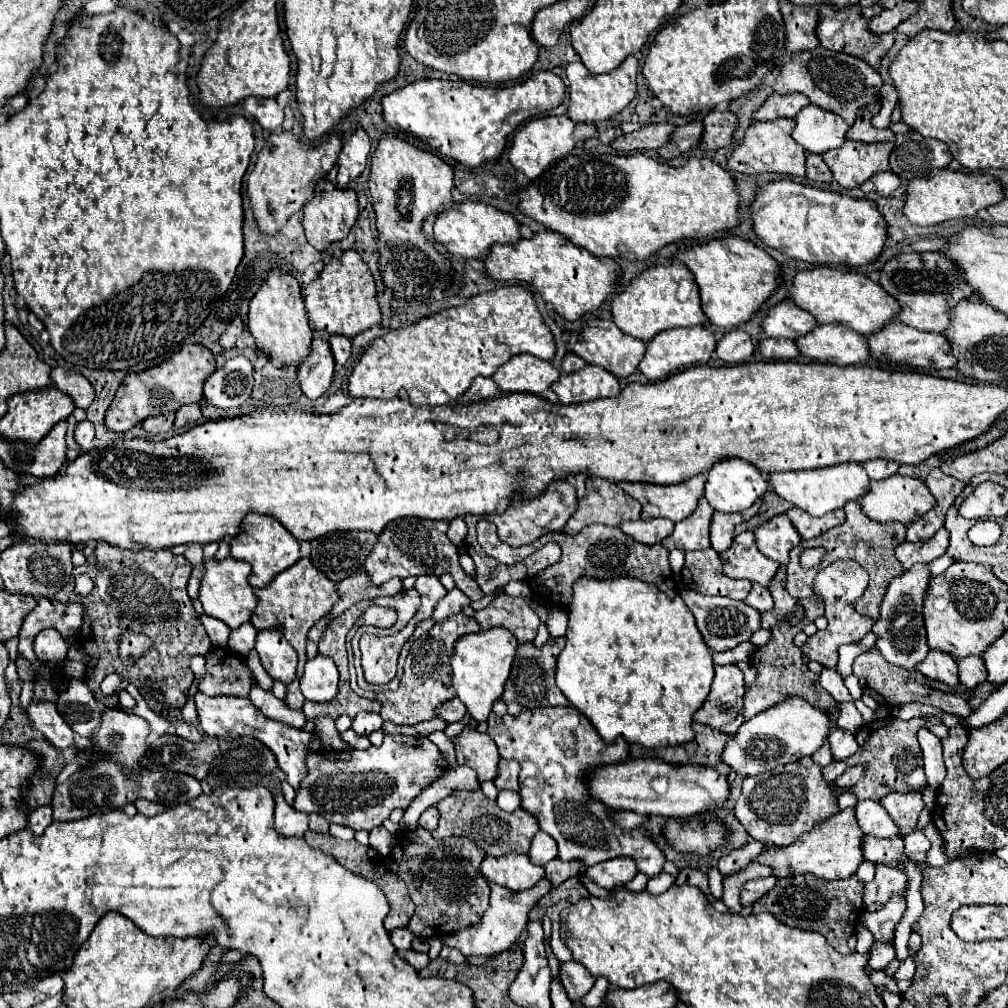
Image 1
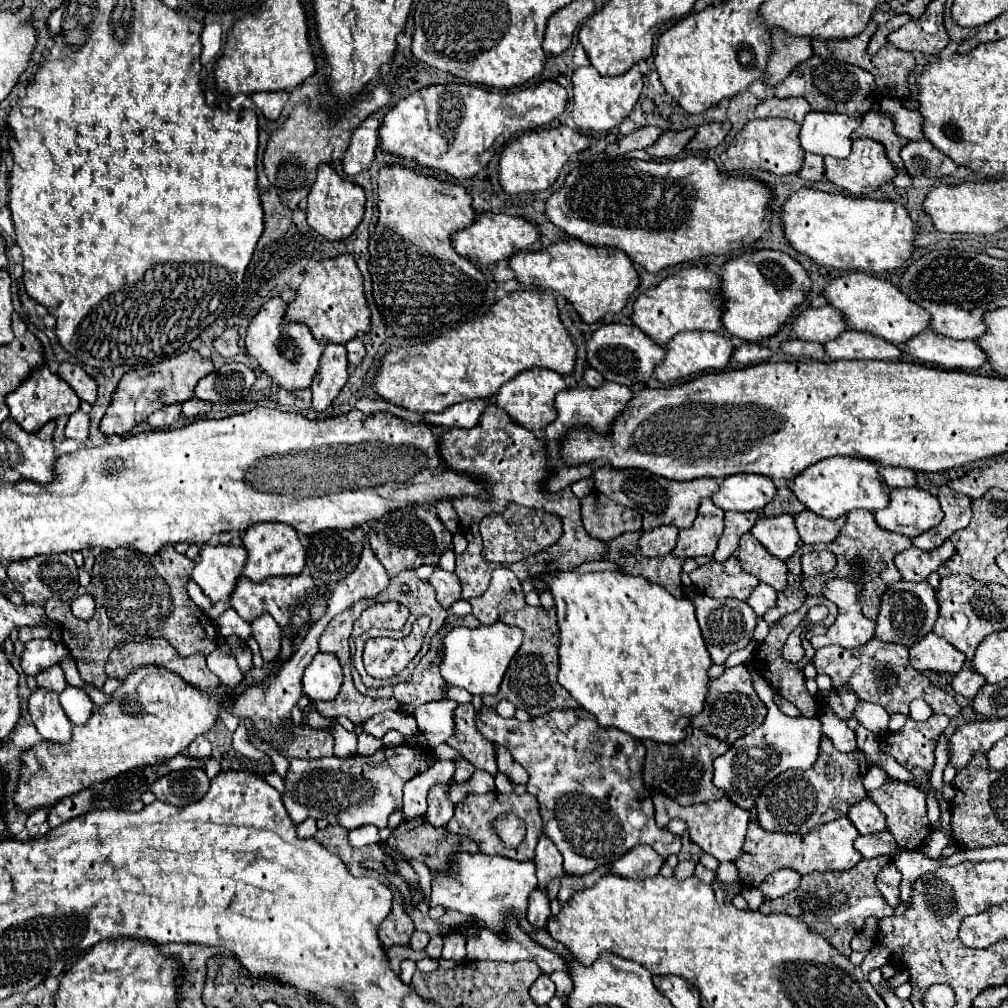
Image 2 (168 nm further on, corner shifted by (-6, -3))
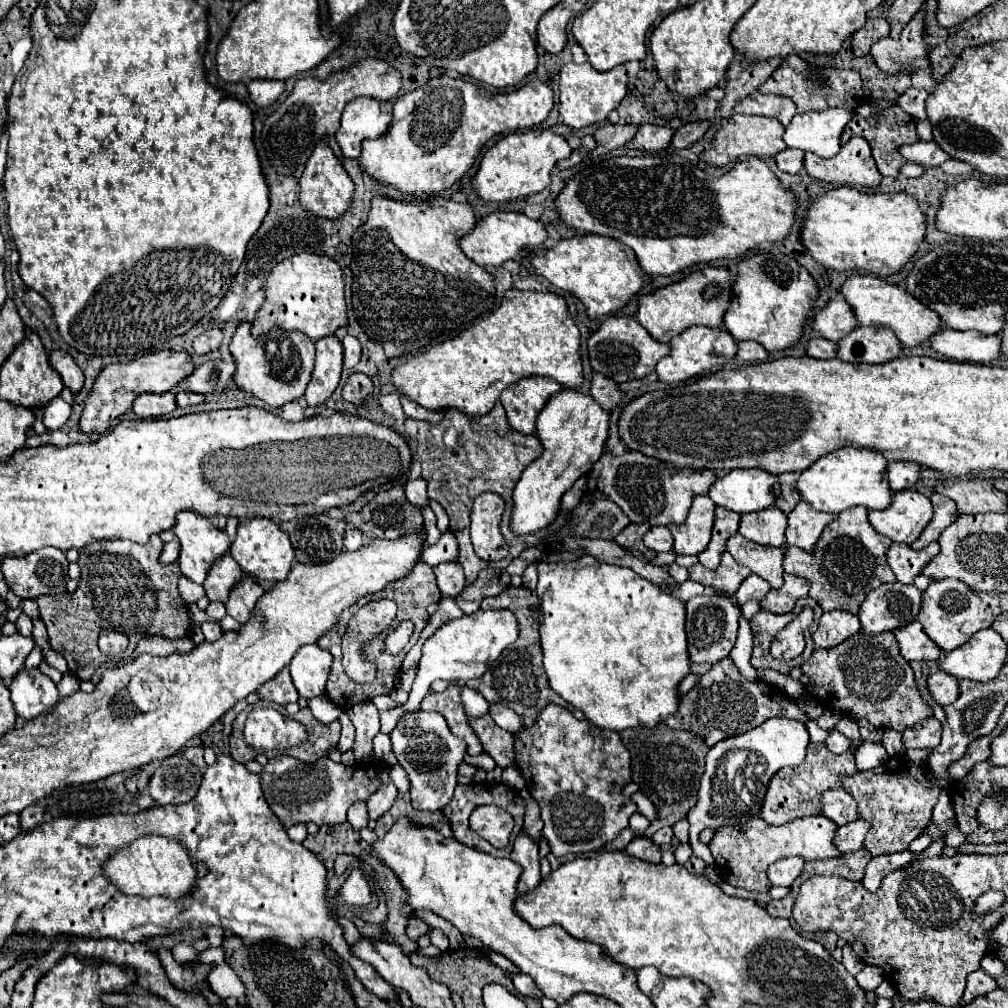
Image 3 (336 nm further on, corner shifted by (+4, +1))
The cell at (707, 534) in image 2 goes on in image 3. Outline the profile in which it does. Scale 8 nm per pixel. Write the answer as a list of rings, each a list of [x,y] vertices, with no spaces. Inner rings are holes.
[[[707,495],[693,499],[687,519],[681,525],[669,525],[675,545],[673,551],[681,555],[699,555],[711,541],[711,529],[715,521],[715,503]]]

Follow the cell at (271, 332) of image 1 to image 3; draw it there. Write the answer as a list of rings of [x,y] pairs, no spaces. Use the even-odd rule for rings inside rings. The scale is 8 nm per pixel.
[[[243,323],[237,327],[233,339],[231,339],[231,355],[235,355],[235,373],[233,373],[233,381],[235,385],[241,389],[241,391],[249,391],[253,397],[265,401],[271,409],[279,409],[283,407],[285,403],[291,403],[291,401],[297,401],[305,389],[307,389],[307,383],[311,379],[311,373],[313,373],[313,359],[315,359],[315,345],[313,341],[303,335],[303,333],[285,333],[285,337],[257,337],[253,339],[249,335],[249,329],[251,325],[249,323]]]

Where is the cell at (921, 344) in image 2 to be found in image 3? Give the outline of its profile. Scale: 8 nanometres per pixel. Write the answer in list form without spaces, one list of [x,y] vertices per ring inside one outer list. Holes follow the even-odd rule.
[[[943,329],[931,339],[931,347],[953,359],[965,363],[991,363],[1001,355],[1001,337],[983,335],[977,331]]]

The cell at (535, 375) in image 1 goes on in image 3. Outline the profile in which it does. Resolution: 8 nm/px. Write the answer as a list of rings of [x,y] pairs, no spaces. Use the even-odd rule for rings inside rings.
[[[545,377],[521,379],[521,383],[513,383],[513,387],[507,387],[501,393],[501,403],[507,411],[509,425],[523,435],[533,435],[537,415],[551,399],[551,395],[559,391],[563,391],[563,387],[557,381]]]

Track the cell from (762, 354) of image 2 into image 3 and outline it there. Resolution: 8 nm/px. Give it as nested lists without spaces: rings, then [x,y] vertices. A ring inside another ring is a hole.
[[[741,341],[739,351],[735,355],[735,361],[741,365],[753,365],[753,363],[763,363],[767,359],[767,351],[755,343],[755,341]]]

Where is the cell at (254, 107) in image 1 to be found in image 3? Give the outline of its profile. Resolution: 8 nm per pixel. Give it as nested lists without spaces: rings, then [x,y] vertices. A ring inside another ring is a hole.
[[[253,79],[247,85],[249,95],[255,105],[267,107],[279,99],[279,95],[285,91],[283,81],[269,81],[269,79]]]

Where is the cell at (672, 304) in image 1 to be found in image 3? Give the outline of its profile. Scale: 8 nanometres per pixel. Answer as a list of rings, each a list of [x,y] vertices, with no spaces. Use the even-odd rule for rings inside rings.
[[[703,267],[693,271],[679,283],[667,285],[653,293],[639,297],[639,323],[651,333],[653,339],[661,343],[669,343],[681,331],[693,325],[707,325],[707,327],[721,327],[723,315],[731,305],[733,297],[733,275],[725,267]]]

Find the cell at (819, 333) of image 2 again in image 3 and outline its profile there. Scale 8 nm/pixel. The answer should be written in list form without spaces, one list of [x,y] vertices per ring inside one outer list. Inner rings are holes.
[[[843,297],[829,301],[829,305],[821,313],[817,313],[817,317],[811,323],[811,327],[815,331],[819,331],[821,337],[835,341],[835,343],[839,339],[843,339],[845,335],[849,335],[853,331],[853,327],[857,327],[857,325],[859,325],[857,317],[855,317],[851,305]]]

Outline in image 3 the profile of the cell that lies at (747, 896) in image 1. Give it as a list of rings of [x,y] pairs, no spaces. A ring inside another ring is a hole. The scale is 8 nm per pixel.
[[[787,857],[787,859],[781,859],[773,865],[769,865],[767,875],[769,875],[771,885],[791,887],[791,883],[801,875],[803,863],[805,863],[805,859],[801,859],[801,857]]]

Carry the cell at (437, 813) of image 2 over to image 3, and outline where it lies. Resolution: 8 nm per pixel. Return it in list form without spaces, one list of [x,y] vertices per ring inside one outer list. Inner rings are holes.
[[[415,711],[399,719],[397,727],[391,731],[393,753],[399,765],[407,771],[411,805],[419,811],[439,811],[443,809],[457,785],[457,767],[463,763],[467,745],[463,739],[451,735],[447,721],[437,711]]]

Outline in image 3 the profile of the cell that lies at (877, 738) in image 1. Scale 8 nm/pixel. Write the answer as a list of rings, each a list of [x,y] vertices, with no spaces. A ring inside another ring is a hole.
[[[929,717],[917,727],[903,731],[903,745],[907,749],[935,749],[941,741],[941,723],[935,717]]]

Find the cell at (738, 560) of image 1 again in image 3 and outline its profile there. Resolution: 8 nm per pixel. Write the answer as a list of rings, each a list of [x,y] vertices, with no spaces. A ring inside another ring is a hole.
[[[735,533],[727,541],[727,551],[737,563],[751,567],[751,571],[763,577],[773,589],[783,585],[783,547],[757,545]]]

